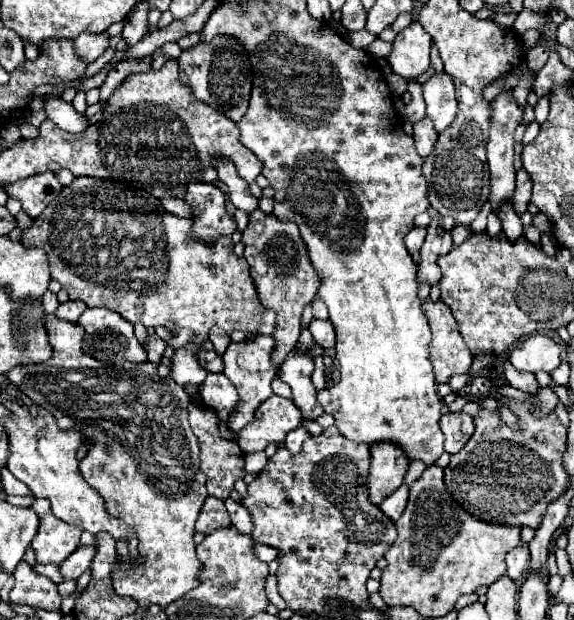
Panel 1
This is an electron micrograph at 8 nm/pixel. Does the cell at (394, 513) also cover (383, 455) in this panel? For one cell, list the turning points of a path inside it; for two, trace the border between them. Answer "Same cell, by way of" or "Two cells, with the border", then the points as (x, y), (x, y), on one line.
Two cells, with the border (379, 506), (389, 495), (391, 495), (391, 493), (394, 493), (404, 482)

